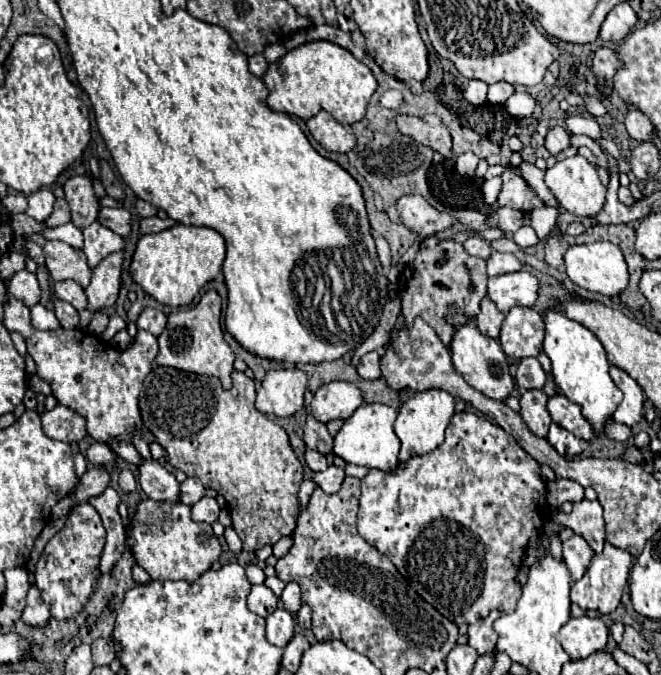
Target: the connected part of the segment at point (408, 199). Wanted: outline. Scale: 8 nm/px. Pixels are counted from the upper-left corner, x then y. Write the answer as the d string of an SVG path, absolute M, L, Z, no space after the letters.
M403 196L397 202L397 210L401 214L401 222L419 238L427 238L435 232L441 232L449 228L455 218L451 218L447 212L435 210L423 196Z

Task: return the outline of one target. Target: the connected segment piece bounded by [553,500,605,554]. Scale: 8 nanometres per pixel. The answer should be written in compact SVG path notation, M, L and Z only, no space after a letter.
M581 500L573 504L571 514L563 514L561 510L553 516L557 524L571 528L575 534L583 536L587 544L593 548L595 554L603 552L605 544L605 522L603 522L603 508L597 500Z

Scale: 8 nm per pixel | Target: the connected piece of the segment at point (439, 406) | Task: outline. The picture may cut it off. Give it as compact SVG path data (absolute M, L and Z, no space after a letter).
M425 390L425 392L415 392L401 408L399 408L399 416L395 420L395 434L399 436L401 440L401 454L399 454L399 460L405 462L415 454L427 454L427 452L433 452L443 440L443 432L453 416L453 410L455 408L455 398L445 392L445 390Z

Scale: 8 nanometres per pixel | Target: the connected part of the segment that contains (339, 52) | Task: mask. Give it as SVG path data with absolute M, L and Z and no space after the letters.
M315 40L287 50L287 56L281 56L277 64L267 66L261 80L271 92L267 98L269 108L287 112L301 120L309 120L319 110L327 110L345 128L365 116L365 108L377 88L371 70L349 50L329 40Z

